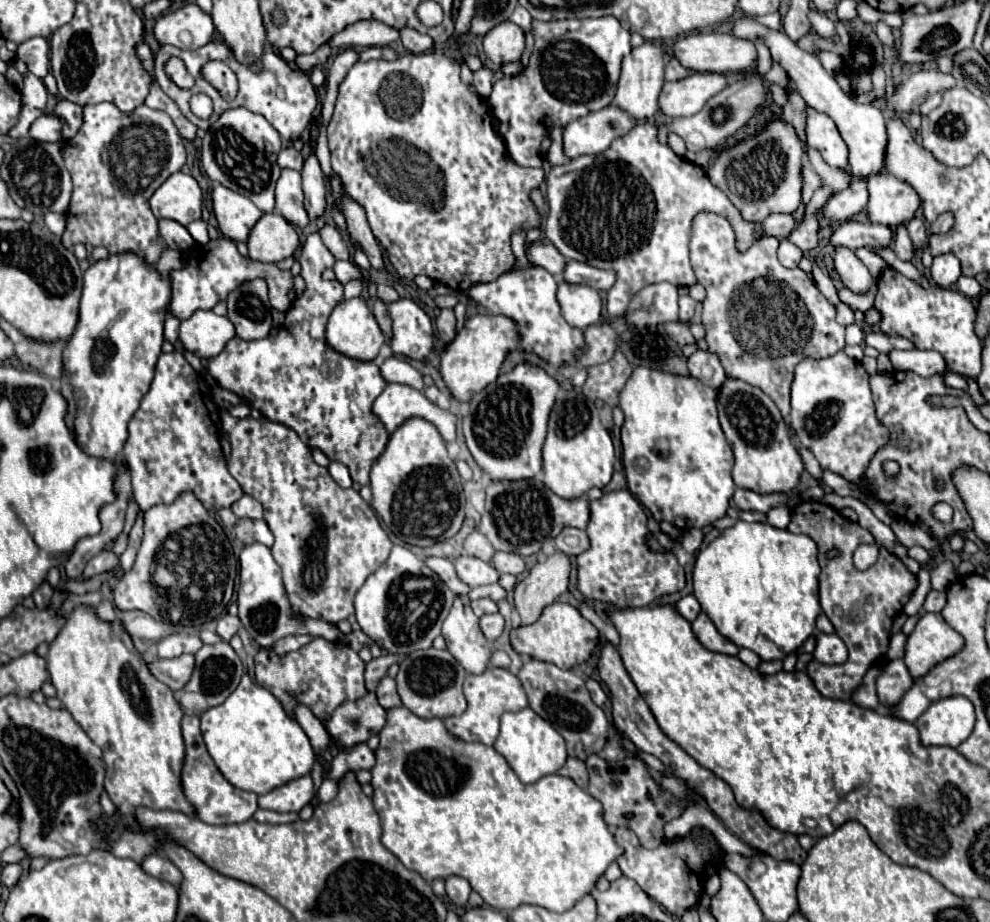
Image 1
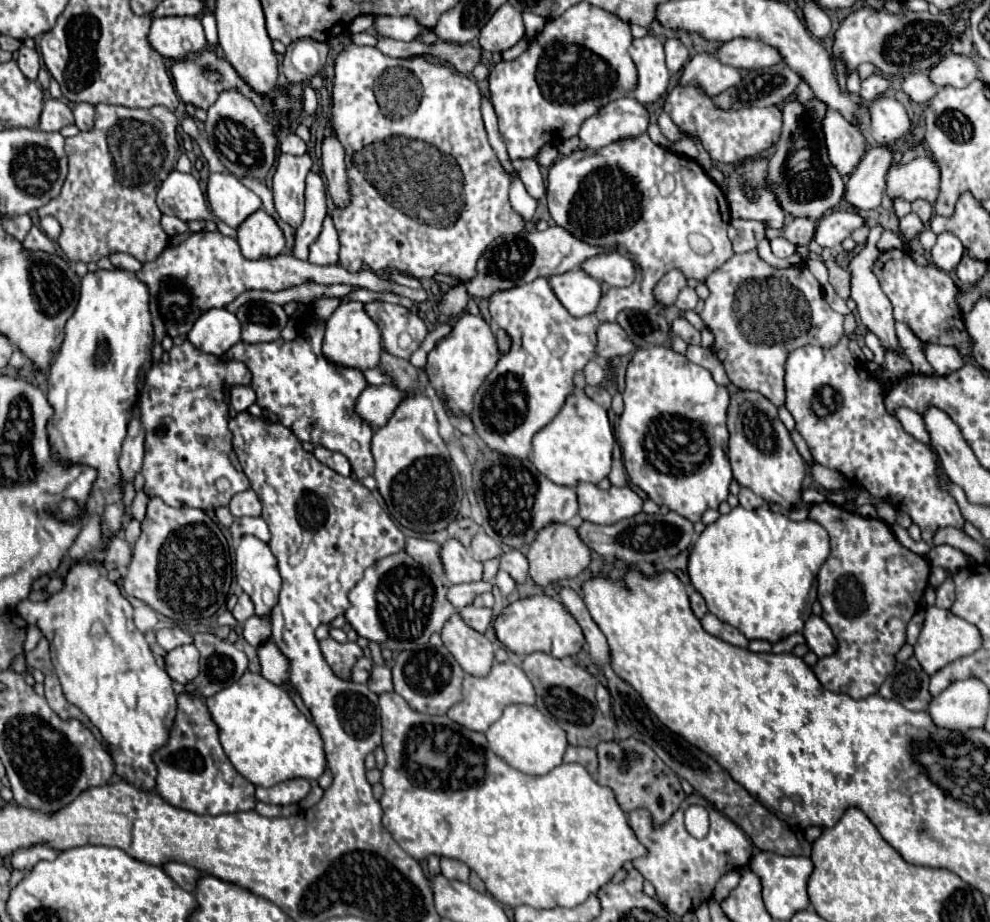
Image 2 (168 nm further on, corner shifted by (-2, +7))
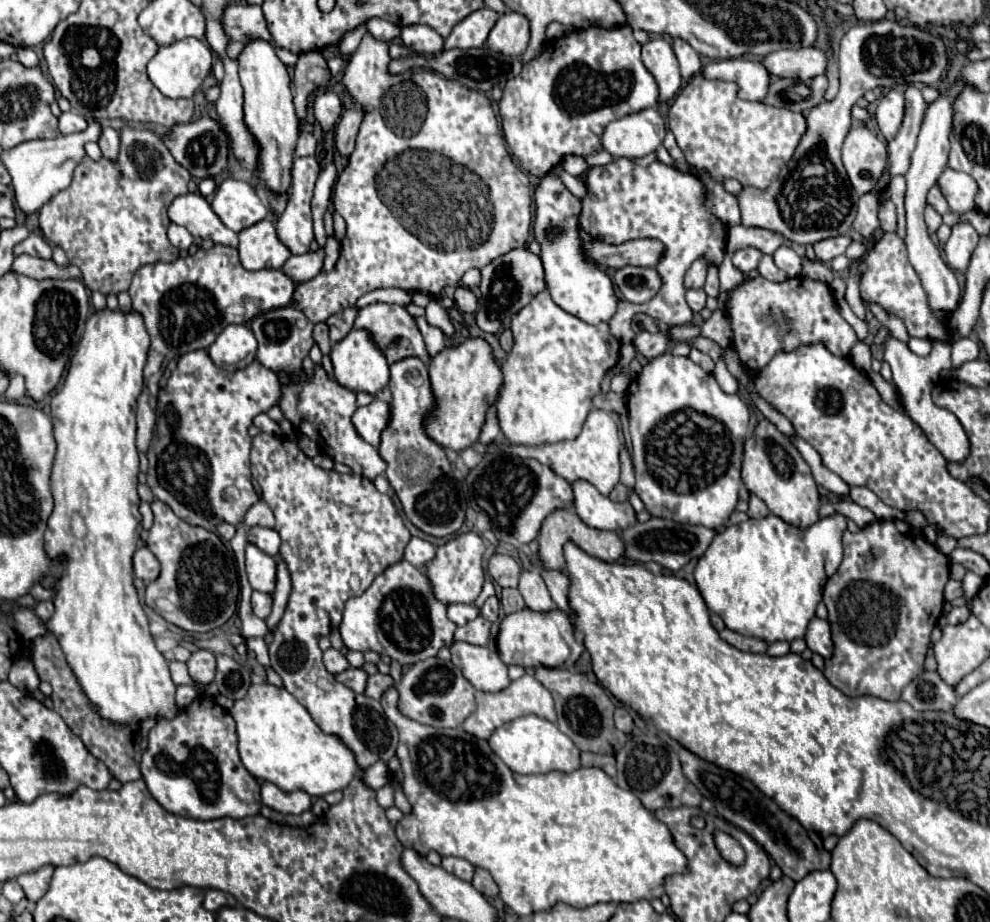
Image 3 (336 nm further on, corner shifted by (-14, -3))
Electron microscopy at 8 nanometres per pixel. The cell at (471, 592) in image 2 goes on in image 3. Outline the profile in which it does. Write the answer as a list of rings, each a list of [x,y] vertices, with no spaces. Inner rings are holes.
[[[449,605],[447,607],[447,617],[455,623],[455,625],[463,625],[471,619],[475,619],[479,615],[479,609],[473,605]]]

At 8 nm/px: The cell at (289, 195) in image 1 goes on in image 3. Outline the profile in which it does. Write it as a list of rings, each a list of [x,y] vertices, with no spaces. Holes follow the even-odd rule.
[[[315,155],[311,157],[297,157],[293,163],[293,185],[289,191],[289,201],[285,213],[277,221],[277,235],[279,241],[291,251],[291,255],[303,255],[311,251],[313,243],[313,219],[311,219],[311,197],[313,197],[313,187],[319,177],[321,165]]]

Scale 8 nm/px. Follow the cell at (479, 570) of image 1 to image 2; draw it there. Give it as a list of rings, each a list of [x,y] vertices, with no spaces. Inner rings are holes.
[[[449,539],[441,547],[443,569],[451,583],[471,583],[481,581],[483,577],[483,563],[475,561],[459,541]]]

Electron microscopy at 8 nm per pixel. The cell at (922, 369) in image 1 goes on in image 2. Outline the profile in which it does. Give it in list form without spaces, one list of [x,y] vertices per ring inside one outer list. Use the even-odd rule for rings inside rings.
[[[925,345],[925,357],[939,375],[949,375],[963,367],[963,357],[957,353],[957,349],[945,345]]]

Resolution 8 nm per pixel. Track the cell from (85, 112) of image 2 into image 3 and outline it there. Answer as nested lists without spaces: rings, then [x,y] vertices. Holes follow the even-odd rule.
[[[107,127],[107,131],[103,131],[103,135],[99,139],[99,147],[101,147],[105,159],[117,161],[117,157],[119,157],[119,133],[113,127]]]

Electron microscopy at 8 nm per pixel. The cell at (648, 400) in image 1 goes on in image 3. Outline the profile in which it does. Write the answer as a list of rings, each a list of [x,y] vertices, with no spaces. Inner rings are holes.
[[[663,353],[651,359],[627,389],[629,429],[633,439],[635,491],[653,517],[673,519],[677,523],[721,527],[735,511],[741,487],[743,443],[749,427],[749,409],[739,395],[727,395],[719,389],[715,377],[705,373],[689,357]]]

